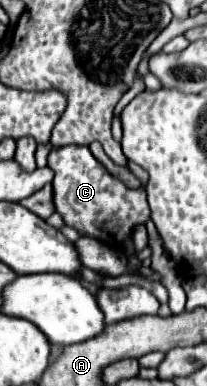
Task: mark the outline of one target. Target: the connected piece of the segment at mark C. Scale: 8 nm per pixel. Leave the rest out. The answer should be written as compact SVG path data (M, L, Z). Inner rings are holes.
M66 145L52 147L48 155L48 167L54 171L54 205L64 217L66 225L72 225L82 235L100 239L112 247L120 247L122 241L134 231L138 223L146 223L150 211L146 193L142 189L128 189L122 181L114 179L90 153L88 147Z

